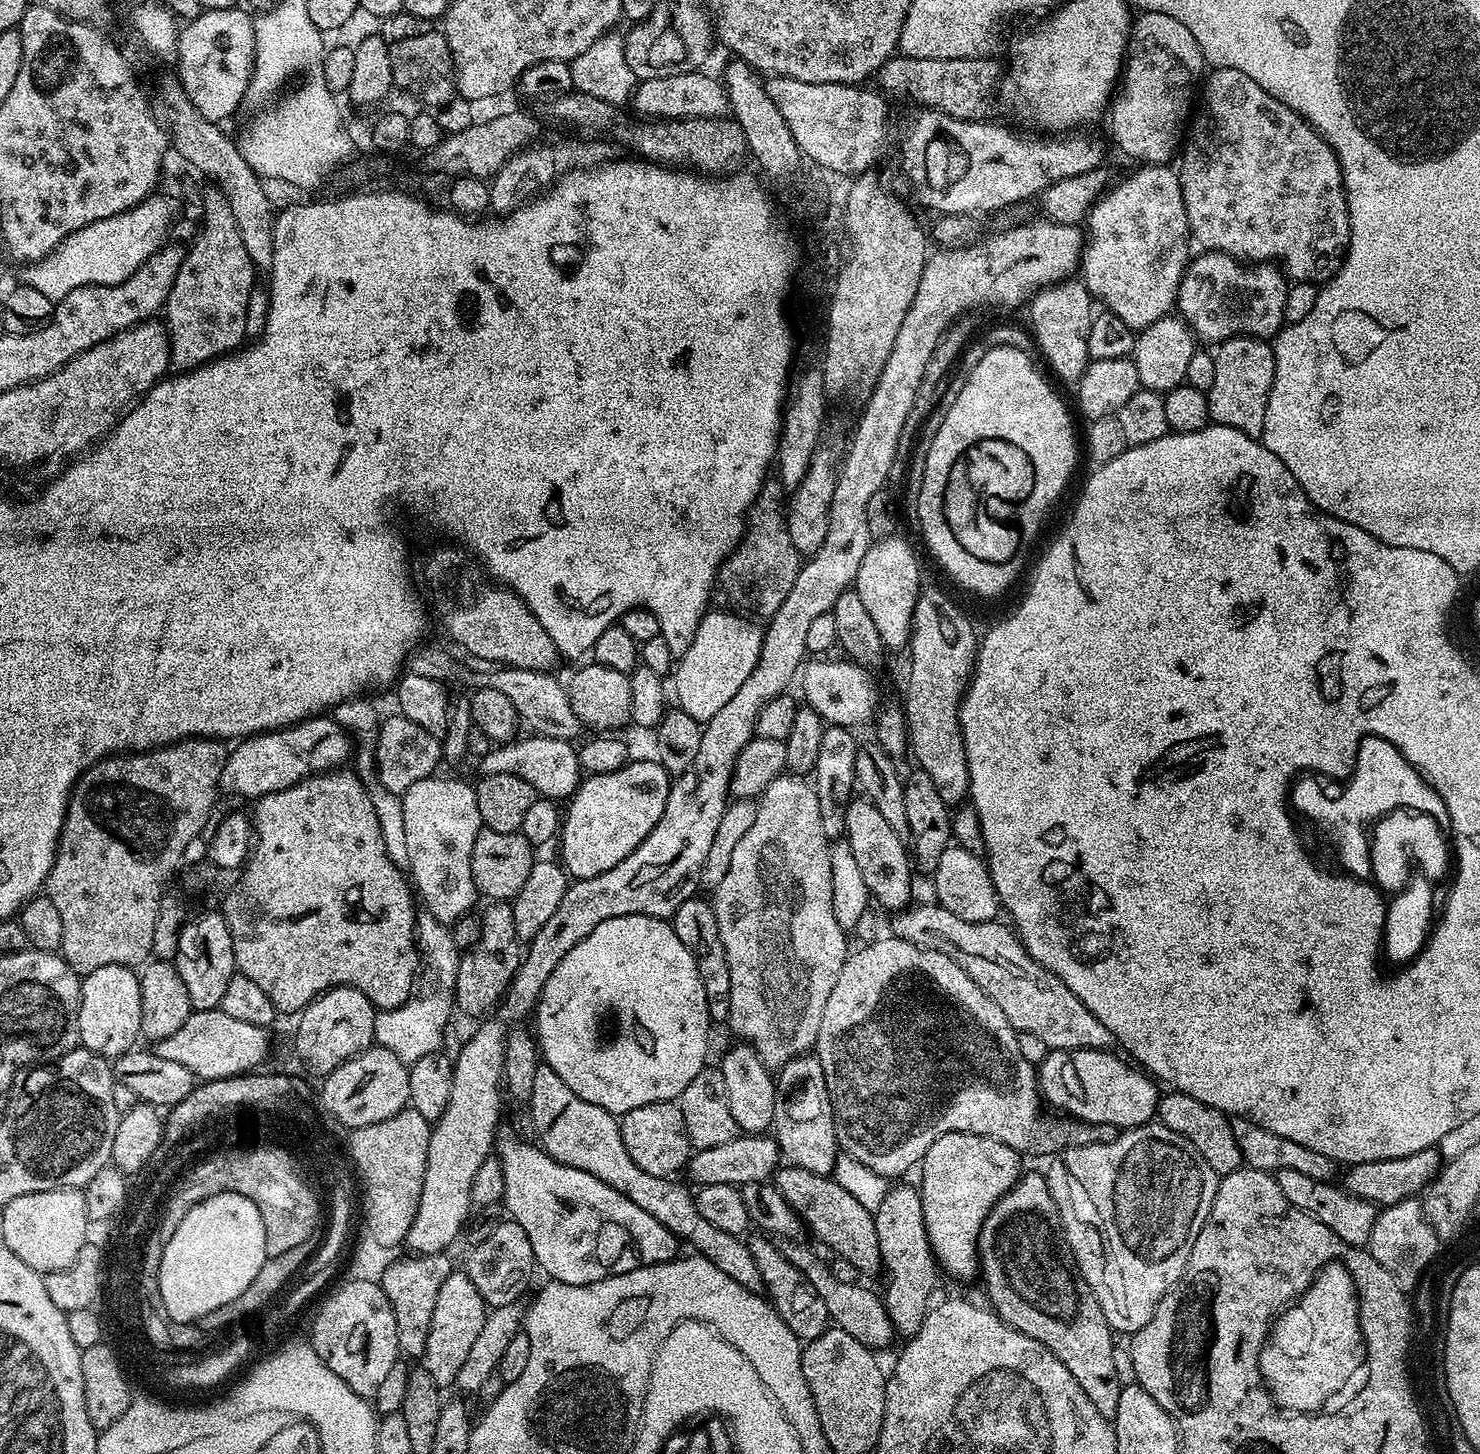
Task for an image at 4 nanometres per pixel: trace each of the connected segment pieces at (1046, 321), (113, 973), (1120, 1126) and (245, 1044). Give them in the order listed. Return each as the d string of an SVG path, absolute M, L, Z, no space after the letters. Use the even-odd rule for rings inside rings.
M1072 278L1062 284L1046 288L1036 293L1030 301L1032 308L1032 332L1036 335L1036 344L1044 355L1046 363L1060 380L1069 386L1075 385L1088 369L1088 335L1094 315L1094 297L1079 279Z
M102 966L98 970L87 973L80 981L80 1013L78 1026L80 1027L80 1044L97 1052L105 1058L115 1058L133 1047L135 1040L141 1039L140 1023L142 1022L142 998L140 997L140 977L131 968Z
M1075 1048L1069 1052L1049 1051L1048 1057L1038 1066L1038 1088L1043 1099L1047 1103L1049 1100L1050 1103L1065 1108L1069 1117L1093 1126L1109 1124L1110 1127L1116 1128L1112 1130L1127 1130L1149 1123L1157 1115L1162 1095L1157 1081L1147 1072L1133 1066L1127 1059L1119 1060L1114 1053L1115 1051L1102 1048Z
M219 1008L202 1010L201 1012L192 1011L182 1022L182 1027L175 1034L170 1034L170 1038L162 1038L155 1041L154 1050L158 1058L166 1058L169 1062L178 1062L186 1066L186 1070L192 1072L193 1077L201 1081L225 1080L231 1076L243 1076L261 1067L260 1064L268 1056L268 1028L262 1026L250 1026L250 1022L238 1022L238 1018L230 1018L230 1014L220 1011Z

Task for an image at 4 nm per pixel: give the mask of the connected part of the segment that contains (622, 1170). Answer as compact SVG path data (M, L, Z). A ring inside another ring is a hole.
M542 1062L534 1070L534 1090L527 1107L532 1111L535 1139L539 1147L550 1154L550 1158L560 1164L586 1170L586 1174L594 1174L594 1178L630 1198L634 1206L646 1210L650 1218L658 1218L668 1232L673 1232L681 1241L689 1240L699 1255L714 1262L714 1266L734 1278L734 1282L751 1292L764 1292L762 1274L758 1274L758 1262L754 1262L747 1243L739 1236L726 1234L726 1230L718 1230L714 1222L706 1222L706 1218L702 1218L702 1210L698 1210L695 1195L691 1191L688 1193L682 1185L675 1184L675 1179L646 1174L642 1166L637 1166L634 1158L626 1154L619 1119L613 1113L602 1110L602 1106L594 1106L578 1098L578 1094L574 1094L574 1090L570 1090L570 1086L566 1086L558 1074L554 1074L549 1064Z

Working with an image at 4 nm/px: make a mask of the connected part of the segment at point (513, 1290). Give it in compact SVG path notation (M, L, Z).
M511 1218L501 1219L485 1240L471 1245L470 1251L472 1253L468 1256L466 1271L470 1282L478 1286L478 1294L482 1294L485 1305L494 1309L517 1303L521 1299L519 1296L528 1288L528 1275L532 1268L534 1272L537 1267L530 1238L526 1238L526 1230L522 1230L522 1226L518 1226Z

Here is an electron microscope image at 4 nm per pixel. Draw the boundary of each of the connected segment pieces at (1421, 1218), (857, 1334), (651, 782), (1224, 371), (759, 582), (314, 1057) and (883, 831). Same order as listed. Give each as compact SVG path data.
M1409 1198L1397 1204L1387 1205L1377 1215L1374 1230L1370 1234L1366 1248L1394 1276L1398 1286L1411 1290L1420 1280L1420 1275L1428 1268L1428 1263L1436 1256L1438 1237L1428 1227L1421 1201Z
M781 1239L777 1243L777 1248L791 1265L797 1270L807 1281L810 1282L814 1290L826 1302L828 1319L835 1327L846 1330L846 1334L850 1334L854 1338L858 1338L858 1342L862 1342L866 1347L873 1350L881 1350L894 1337L894 1329L892 1319L887 1310L885 1310L883 1297L864 1286L861 1283L839 1283L834 1278L831 1265L818 1258L817 1254L801 1241L792 1241L790 1239Z
M652 758L633 759L613 773L589 775L567 801L568 812L566 808L562 816L562 827L558 833L561 856L559 859L569 877L573 881L585 880L594 878L598 874L606 874L606 870L614 870L614 866L618 866L618 862L626 859L648 837L650 830L654 830L658 818L662 818L669 787L668 772Z
M1235 336L1215 349L1214 386L1206 393L1208 415L1217 424L1242 430L1247 436L1263 437L1266 402L1274 382L1273 345L1256 336Z
M765 479L746 517L744 537L720 565L718 573L719 587L724 587L725 594L753 617L771 618L775 614L778 606L786 602L786 594L790 594L790 586L794 586L794 578L798 578L802 567L800 552L794 542L790 542L780 496L782 485L779 479Z
M332 988L313 1000L299 1013L296 1024L296 1052L300 1060L320 1078L333 1072L360 1052L373 1047L374 1022L377 1009L362 994L353 988Z
M852 798L843 809L844 828L848 845L854 850L854 858L862 870L862 878L871 899L876 900L884 908L889 908L892 914L899 913L909 907L912 900L912 864L909 849L899 840L897 834L890 830L884 818L867 798Z

